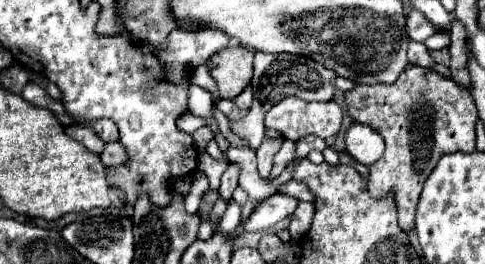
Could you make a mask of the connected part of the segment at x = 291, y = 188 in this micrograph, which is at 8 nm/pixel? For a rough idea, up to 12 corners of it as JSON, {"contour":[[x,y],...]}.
{"contour":[[304,182],[282,184],[279,193],[312,202],[313,194]]}

